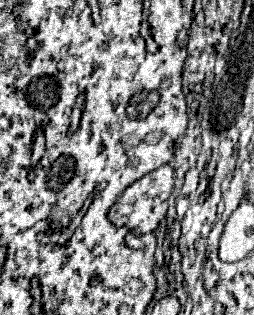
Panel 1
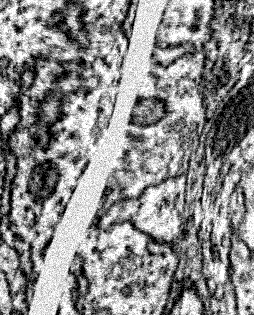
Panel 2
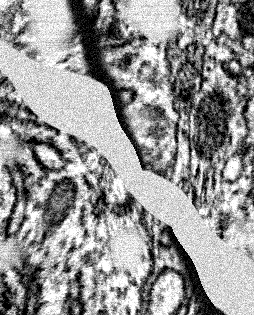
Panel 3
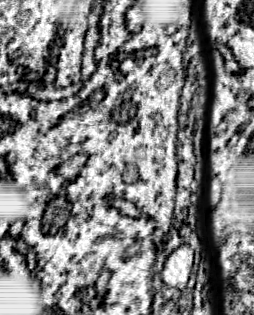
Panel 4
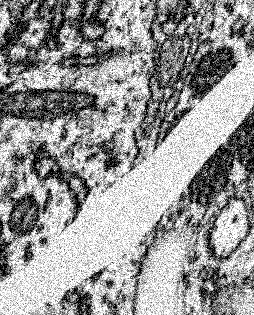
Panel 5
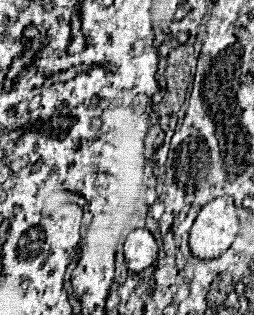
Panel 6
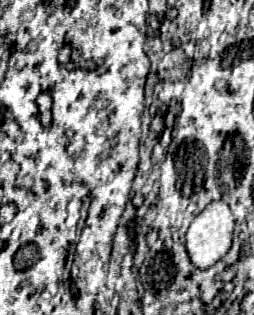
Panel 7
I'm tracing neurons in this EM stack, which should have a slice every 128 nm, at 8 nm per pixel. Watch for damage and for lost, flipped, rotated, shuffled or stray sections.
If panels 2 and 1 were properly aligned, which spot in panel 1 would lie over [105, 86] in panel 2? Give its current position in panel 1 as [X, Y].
[108, 87]

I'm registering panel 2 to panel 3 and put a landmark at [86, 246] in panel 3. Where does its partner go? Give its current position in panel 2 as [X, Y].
[84, 253]

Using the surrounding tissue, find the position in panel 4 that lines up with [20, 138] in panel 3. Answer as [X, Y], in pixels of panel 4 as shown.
[34, 130]

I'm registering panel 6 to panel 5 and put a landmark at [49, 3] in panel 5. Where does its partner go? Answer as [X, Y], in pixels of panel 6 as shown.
[56, 12]

